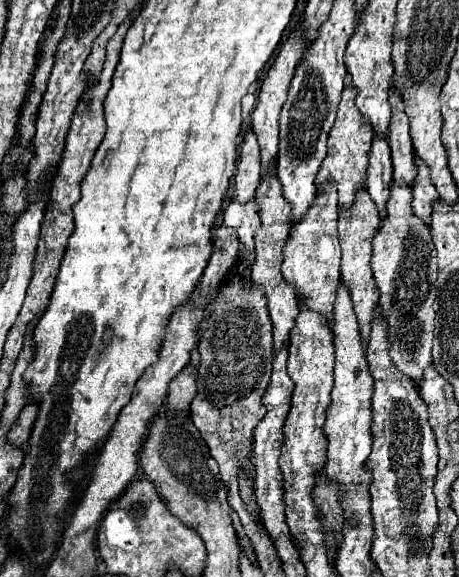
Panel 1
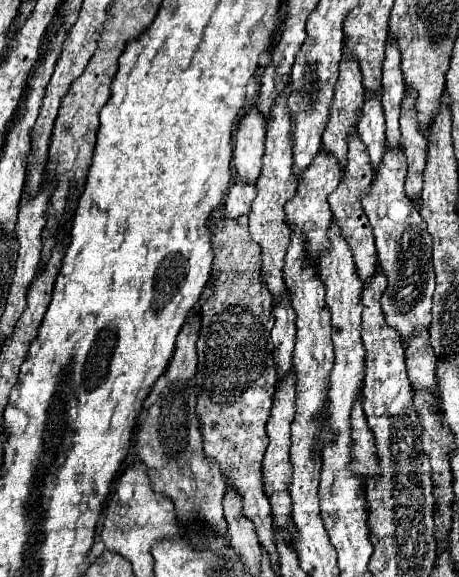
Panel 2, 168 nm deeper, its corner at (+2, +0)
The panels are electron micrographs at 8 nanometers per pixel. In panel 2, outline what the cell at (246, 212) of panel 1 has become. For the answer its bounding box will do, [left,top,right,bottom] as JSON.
[225,182,255,218]

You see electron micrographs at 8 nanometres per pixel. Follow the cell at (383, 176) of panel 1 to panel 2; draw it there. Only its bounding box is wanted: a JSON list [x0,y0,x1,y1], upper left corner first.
[357,96,387,170]

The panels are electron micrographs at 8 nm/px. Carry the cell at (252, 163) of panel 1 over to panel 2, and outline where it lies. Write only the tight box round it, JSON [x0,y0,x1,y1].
[233,108,265,186]

